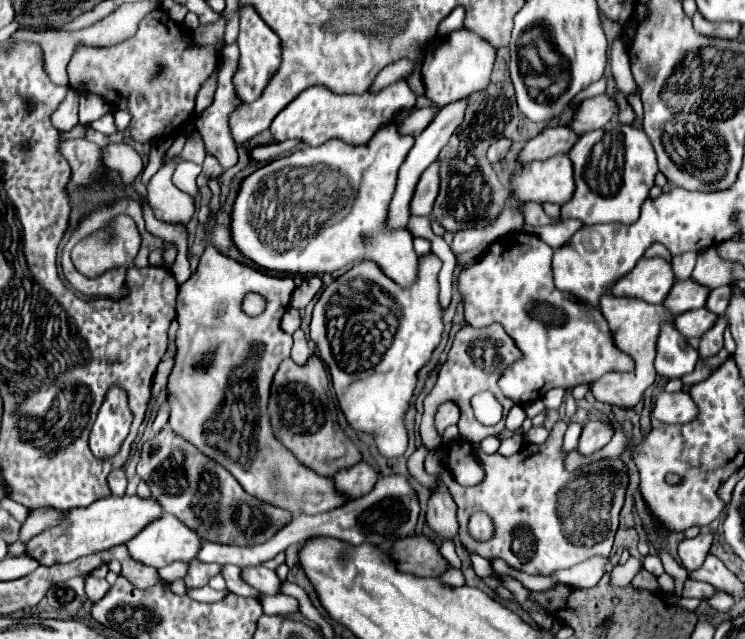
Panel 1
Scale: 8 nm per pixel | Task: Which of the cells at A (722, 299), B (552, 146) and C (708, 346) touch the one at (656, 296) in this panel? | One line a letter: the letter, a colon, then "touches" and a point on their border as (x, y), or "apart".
A: apart
B: apart
C: apart

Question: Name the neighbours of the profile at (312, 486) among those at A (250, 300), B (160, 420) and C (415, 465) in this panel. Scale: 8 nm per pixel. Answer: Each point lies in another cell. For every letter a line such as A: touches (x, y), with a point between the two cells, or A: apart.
A: touches (258, 295)
B: touches (169, 411)
C: apart

